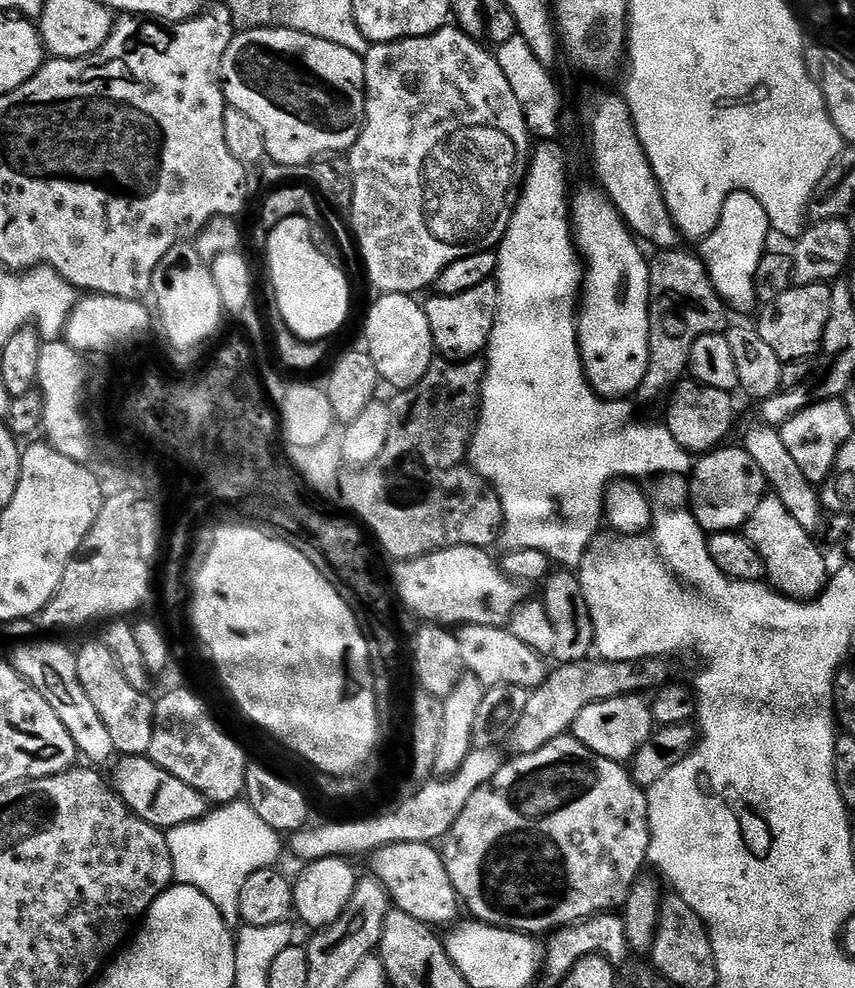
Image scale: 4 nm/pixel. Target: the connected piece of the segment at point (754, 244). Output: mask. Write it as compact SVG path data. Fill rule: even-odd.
M731 192L722 206L718 226L698 244L698 255L704 261L712 284L724 299L729 309L748 312L757 307L754 290L754 274L758 274L758 262L762 262L766 251L770 225L762 202L749 192Z

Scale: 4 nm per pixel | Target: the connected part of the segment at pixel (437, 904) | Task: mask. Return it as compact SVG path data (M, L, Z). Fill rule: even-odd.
M418 842L391 844L377 848L371 853L371 860L371 875L383 882L391 903L399 911L410 914L410 918L418 918L418 922L429 926L451 925L457 919L455 916L462 912L462 901L450 882L450 874L446 874L444 857L433 845Z

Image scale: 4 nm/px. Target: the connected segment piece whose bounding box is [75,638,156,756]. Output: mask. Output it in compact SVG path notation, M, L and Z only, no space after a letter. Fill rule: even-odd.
M96 638L81 648L77 647L75 653L78 682L82 682L86 698L90 698L98 718L102 718L102 723L106 725L117 753L120 756L147 756L150 742L154 739L156 705L153 697L148 692L139 692L130 686L126 674L122 674L114 654L110 654L103 639Z

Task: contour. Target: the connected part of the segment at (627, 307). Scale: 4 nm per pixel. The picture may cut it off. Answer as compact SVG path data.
M599 187L584 188L570 200L570 219L576 250L583 268L582 299L578 304L576 336L580 339L580 357L592 389L609 400L628 398L639 389L650 358L650 274L649 261L640 253L641 245L631 228L620 217Z

